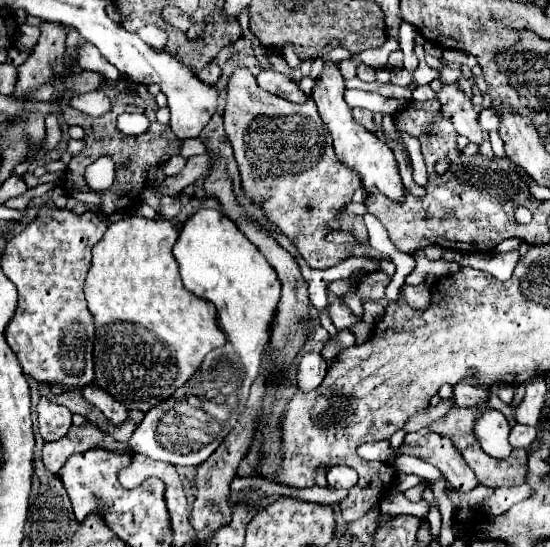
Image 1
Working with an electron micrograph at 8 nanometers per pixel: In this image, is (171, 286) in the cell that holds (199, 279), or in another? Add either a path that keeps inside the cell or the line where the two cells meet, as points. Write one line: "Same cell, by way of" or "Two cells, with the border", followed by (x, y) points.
Two cells, with the border (179, 230), (172, 254), (179, 266), (179, 273), (184, 288), (189, 290), (194, 296), (203, 298), (216, 307), (217, 321), (222, 329)

